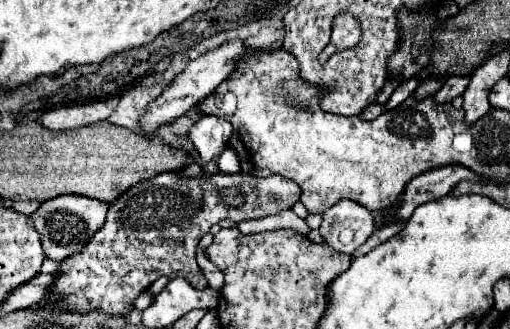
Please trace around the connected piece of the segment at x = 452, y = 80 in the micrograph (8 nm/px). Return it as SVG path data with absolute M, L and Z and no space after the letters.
M469 75L449 77L445 81L445 85L435 93L435 101L453 101L457 95L461 95L465 91L467 85L469 85Z

